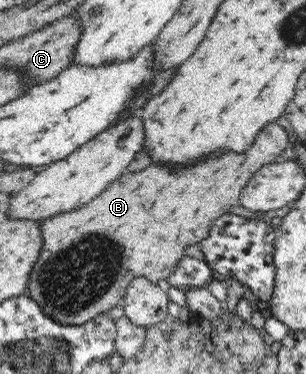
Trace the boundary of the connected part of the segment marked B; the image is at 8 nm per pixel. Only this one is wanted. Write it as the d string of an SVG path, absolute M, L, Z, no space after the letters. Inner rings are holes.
M271 122L261 131L261 135L257 135L257 139L255 139L255 143L251 145L251 149L245 151L245 153L241 153L241 155L237 155L237 153L225 153L223 157L209 159L209 161L205 161L205 163L197 163L195 167L187 167L187 169L179 169L179 171L171 171L171 169L165 169L165 167L157 167L157 165L153 167L153 165L151 165L151 167L147 167L147 169L143 169L143 171L123 173L119 178L113 181L109 187L106 187L105 191L102 191L83 207L42 220L39 227L41 229L41 237L43 237L43 247L41 247L39 259L37 259L37 263L35 263L33 271L31 271L29 285L27 285L31 299L41 306L41 311L45 316L49 316L49 318L53 319L57 324L61 326L78 326L94 318L96 315L106 314L111 311L118 304L119 297L127 290L129 282L136 277L147 278L147 280L154 284L159 283L165 285L168 277L176 268L176 265L181 263L183 257L187 257L187 249L196 243L205 241L205 239L209 237L209 233L211 233L213 223L222 215L229 214L232 207L240 205L242 189L248 184L253 174L264 165L279 160L280 154L284 149L287 149L288 146L290 146L290 143L287 138L287 133L279 125L275 124L275 122Z

